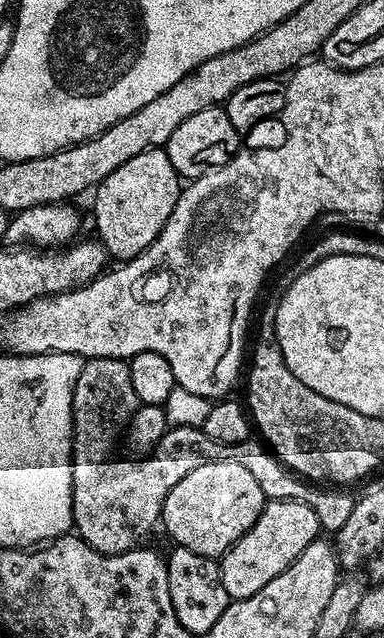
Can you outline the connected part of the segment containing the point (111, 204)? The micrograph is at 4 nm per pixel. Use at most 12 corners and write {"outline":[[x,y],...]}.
{"outline":[[165,148],[116,167],[93,190],[97,240],[140,256],[182,191]]}

